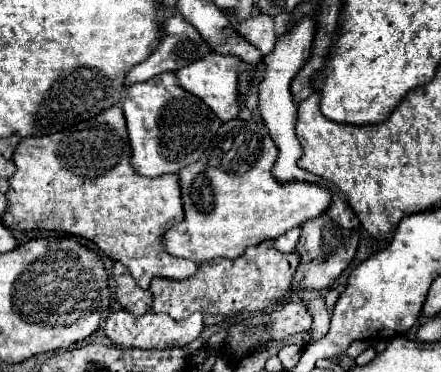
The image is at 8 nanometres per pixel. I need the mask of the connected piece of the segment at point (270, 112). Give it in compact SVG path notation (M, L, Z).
M305 17L301 21L297 21L287 35L279 37L279 41L275 43L275 49L265 57L267 63L267 73L263 83L259 85L259 111L261 117L271 133L271 137L277 141L277 149L279 149L279 159L273 165L273 175L277 181L311 181L311 183L325 183L321 177L311 175L309 171L303 171L301 167L297 167L297 157L301 157L301 145L297 141L295 135L295 119L297 119L297 109L291 97L291 81L297 75L297 71L305 65L305 61L309 59L311 53L311 41L313 41L313 33L315 33L315 21Z

